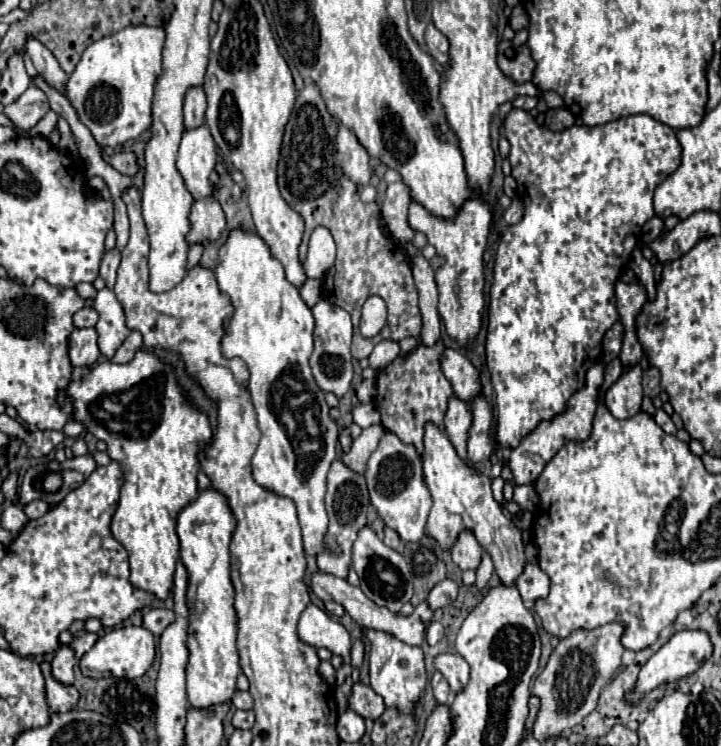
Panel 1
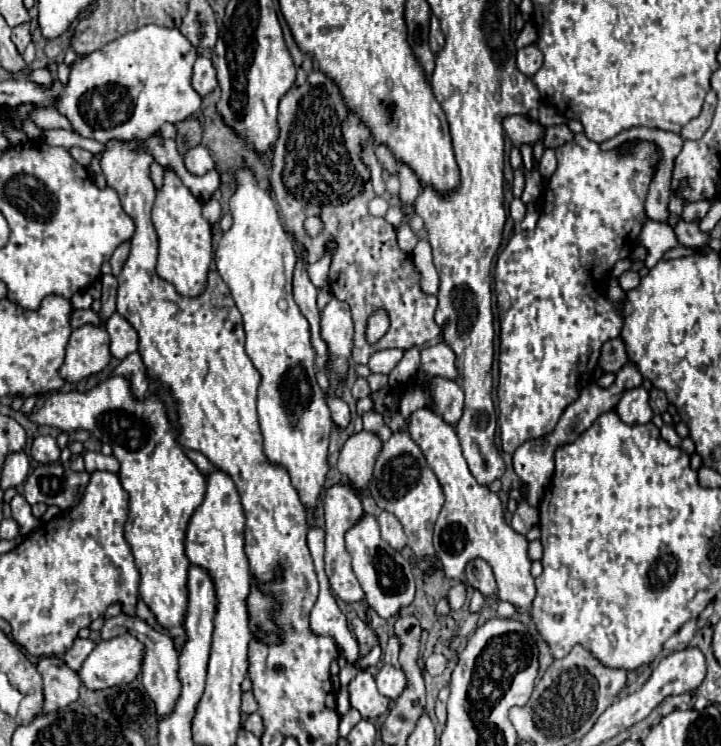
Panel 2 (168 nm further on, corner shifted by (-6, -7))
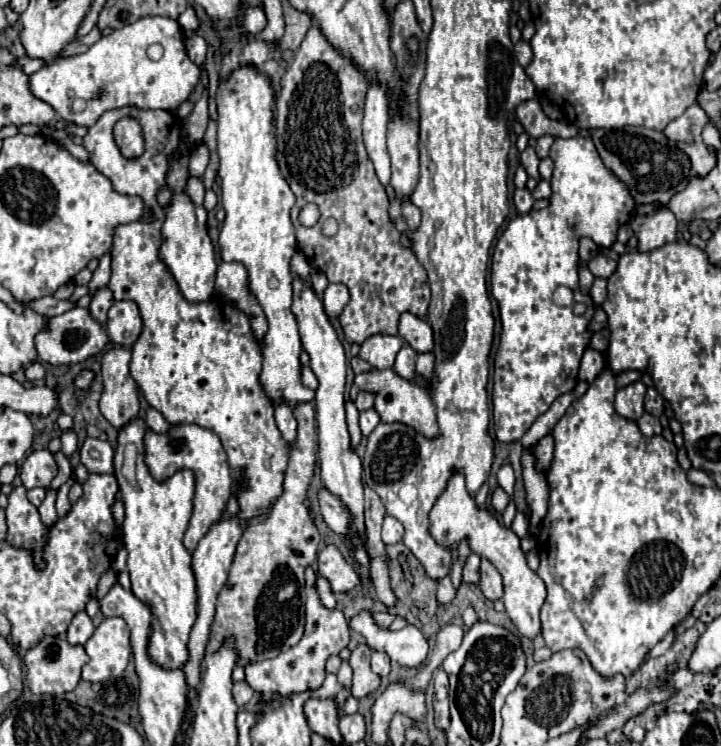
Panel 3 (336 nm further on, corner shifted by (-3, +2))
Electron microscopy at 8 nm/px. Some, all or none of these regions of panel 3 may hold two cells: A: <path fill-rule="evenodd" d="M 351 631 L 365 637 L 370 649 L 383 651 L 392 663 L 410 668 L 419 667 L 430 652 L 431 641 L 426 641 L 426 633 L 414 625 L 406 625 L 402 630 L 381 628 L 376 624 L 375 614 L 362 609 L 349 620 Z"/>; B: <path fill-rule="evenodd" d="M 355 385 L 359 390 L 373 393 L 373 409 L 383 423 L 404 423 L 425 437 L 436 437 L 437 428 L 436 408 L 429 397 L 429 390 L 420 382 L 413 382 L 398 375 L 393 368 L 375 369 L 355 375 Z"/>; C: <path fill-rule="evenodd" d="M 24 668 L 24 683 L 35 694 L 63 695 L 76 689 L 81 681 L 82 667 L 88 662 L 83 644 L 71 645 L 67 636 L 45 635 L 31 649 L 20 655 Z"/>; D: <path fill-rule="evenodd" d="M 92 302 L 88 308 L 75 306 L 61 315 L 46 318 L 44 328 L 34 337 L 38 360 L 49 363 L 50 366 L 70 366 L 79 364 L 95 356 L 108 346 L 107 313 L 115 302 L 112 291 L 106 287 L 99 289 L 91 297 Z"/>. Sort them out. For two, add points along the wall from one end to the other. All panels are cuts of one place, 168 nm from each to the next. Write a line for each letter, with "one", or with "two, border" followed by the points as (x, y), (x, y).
A: one
B: one
C: one
D: two, border (88, 308), (89, 314), (105, 329)

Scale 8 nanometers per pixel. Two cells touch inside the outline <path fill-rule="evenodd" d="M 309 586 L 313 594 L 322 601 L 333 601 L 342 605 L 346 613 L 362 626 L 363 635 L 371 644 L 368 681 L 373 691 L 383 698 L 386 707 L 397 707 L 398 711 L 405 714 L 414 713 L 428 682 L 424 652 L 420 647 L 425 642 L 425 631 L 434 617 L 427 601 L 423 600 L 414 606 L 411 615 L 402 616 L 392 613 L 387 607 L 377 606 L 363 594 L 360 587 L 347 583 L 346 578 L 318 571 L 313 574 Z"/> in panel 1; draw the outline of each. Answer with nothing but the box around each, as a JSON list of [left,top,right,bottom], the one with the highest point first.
[[309,571,434,646],[363,628,428,714]]

